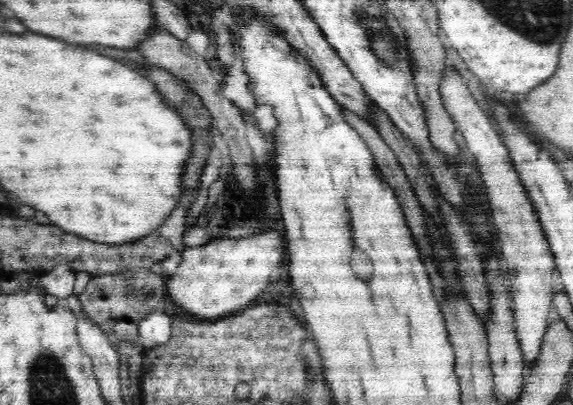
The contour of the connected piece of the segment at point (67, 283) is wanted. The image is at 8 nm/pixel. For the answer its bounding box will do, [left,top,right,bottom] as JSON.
[24,264,75,304]

